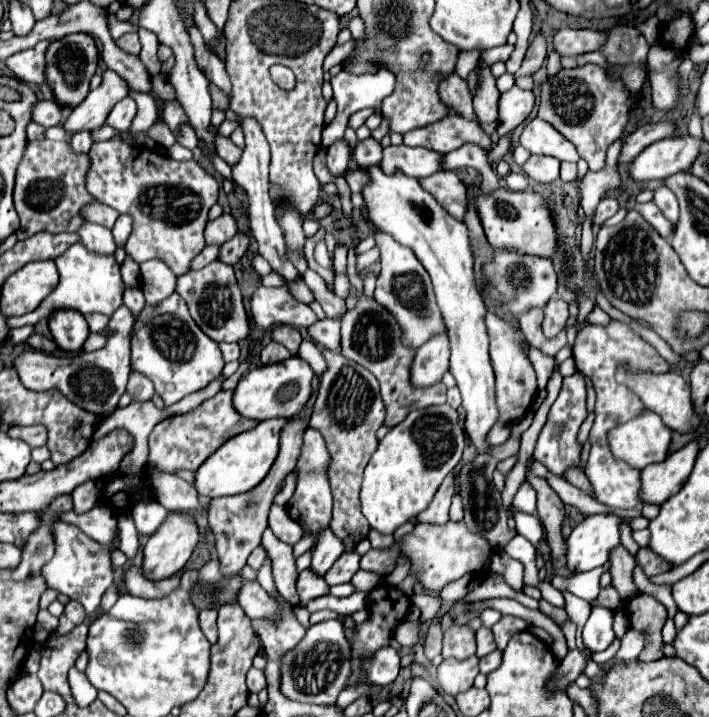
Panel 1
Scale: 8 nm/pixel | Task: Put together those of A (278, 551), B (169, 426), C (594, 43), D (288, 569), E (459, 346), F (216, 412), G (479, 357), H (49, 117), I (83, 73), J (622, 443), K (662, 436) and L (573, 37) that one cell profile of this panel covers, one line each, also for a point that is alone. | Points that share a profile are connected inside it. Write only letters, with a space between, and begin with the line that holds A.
A D
B F
C L
E G
H
I
J K

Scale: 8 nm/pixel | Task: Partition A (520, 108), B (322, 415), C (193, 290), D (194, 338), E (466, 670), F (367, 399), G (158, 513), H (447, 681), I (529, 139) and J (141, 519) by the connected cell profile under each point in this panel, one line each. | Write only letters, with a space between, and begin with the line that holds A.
A
B F
C
D
E H
G J
I

